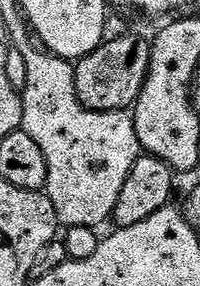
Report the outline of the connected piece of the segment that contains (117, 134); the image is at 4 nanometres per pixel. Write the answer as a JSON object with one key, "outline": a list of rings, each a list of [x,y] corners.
{"outline":[[[46,49],[23,51],[25,57],[25,85],[23,96],[22,130],[41,145],[47,166],[47,186],[45,194],[53,201],[60,224],[64,228],[87,226],[101,228],[103,222],[110,220],[115,213],[117,197],[125,189],[125,181],[139,160],[141,148],[137,139],[132,116],[127,111],[94,111],[85,109],[75,92],[75,63],[62,59]]]}

